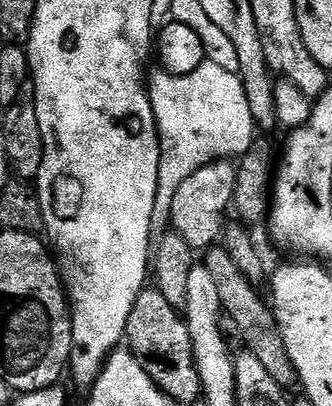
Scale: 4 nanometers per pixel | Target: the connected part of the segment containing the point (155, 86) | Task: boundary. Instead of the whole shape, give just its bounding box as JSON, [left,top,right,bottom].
[148,61,256,207]

